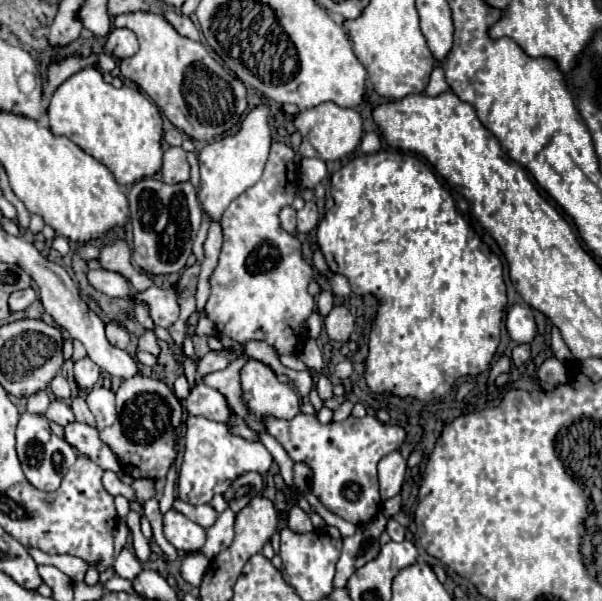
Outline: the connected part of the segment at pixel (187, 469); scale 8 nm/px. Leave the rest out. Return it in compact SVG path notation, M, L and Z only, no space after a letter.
M190 416L186 420L186 442L184 442L184 460L178 476L178 496L190 504L208 504L212 496L224 494L230 484L244 472L266 474L272 466L272 456L258 440L246 440L232 434L226 424L206 420L200 416Z

